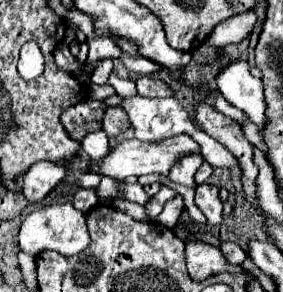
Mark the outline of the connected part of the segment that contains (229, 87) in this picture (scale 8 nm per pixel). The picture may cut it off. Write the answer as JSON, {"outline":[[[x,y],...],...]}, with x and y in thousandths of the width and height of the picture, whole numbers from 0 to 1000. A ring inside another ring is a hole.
{"outline":[[[866,209],[816,216],[802,236],[788,236],[767,257],[767,298],[802,353],[859,380],[915,442],[936,435],[943,353],[929,332],[929,284],[922,271],[887,264],[880,223]]]}

